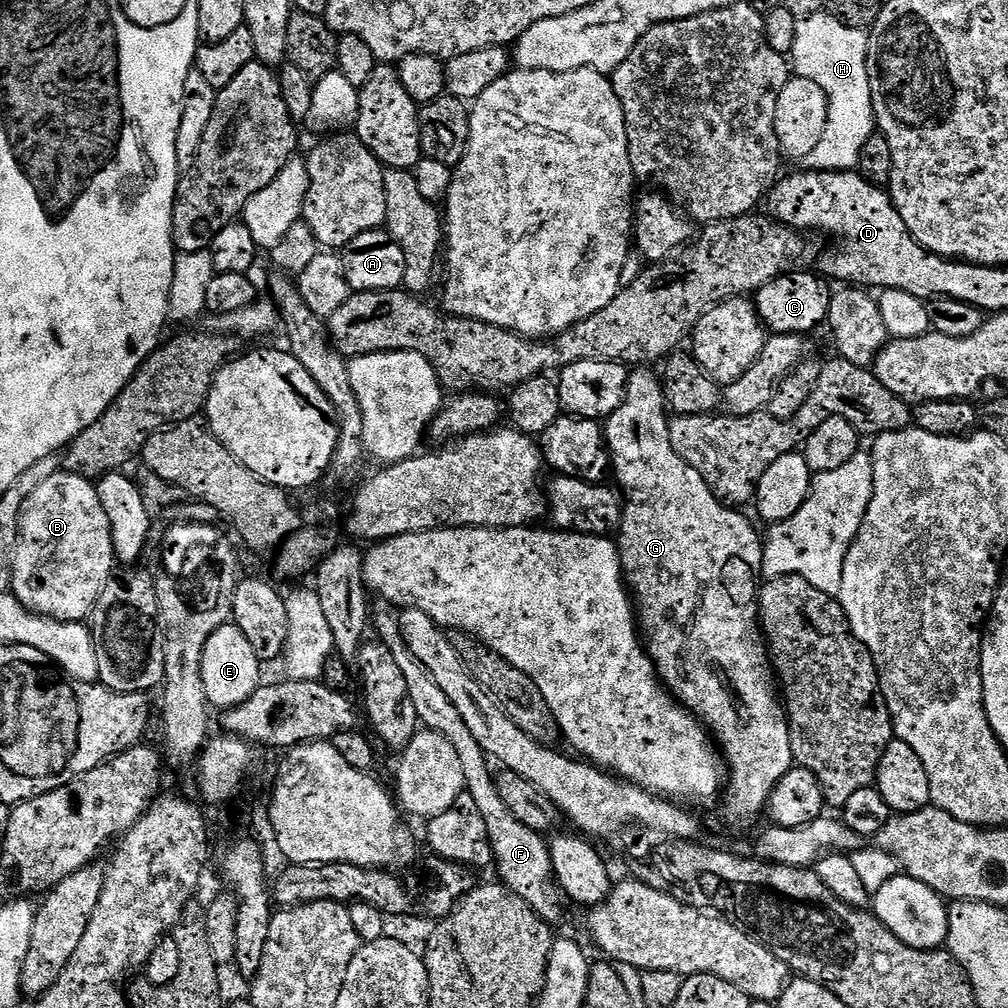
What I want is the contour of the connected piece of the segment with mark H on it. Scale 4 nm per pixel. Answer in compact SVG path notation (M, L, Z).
M828 12L803 17L797 21L798 31L795 35L794 50L791 54L793 73L808 78L822 87L827 96L828 110L825 133L821 142L810 150L802 164L805 169L822 172L843 172L852 170L859 165L862 147L870 138L875 127L873 114L873 95L870 94L868 70L868 35L863 29L845 26L836 16Z

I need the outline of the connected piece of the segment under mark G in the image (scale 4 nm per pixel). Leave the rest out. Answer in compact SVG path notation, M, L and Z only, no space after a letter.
M644 366L629 371L628 389L624 395L622 406L618 406L618 410L614 410L614 414L608 417L604 428L604 438L608 441L608 455L612 457L611 471L614 473L614 480L616 476L615 483L624 497L624 517L618 533L620 565L624 567L624 579L634 597L635 607L638 609L638 624L642 629L643 639L646 641L646 651L652 657L652 664L660 675L660 683L672 693L676 703L683 704L708 729L711 739L715 741L722 753L728 779L726 784L728 801L724 804L724 820L728 824L748 824L751 820L758 819L760 812L762 816L768 807L768 799L774 786L778 786L778 782L782 782L782 778L794 766L792 747L790 746L788 713L778 695L778 680L774 675L768 642L765 640L760 626L760 602L756 572L758 576L758 570L764 567L764 540L761 533L760 536L756 533L755 526L740 513L743 511L723 504L712 493L710 486L702 478L702 474L698 474L698 470L694 470L694 466L687 464L678 454L678 450L674 450L674 446L670 442L669 423L670 416L666 411L661 377L657 373L655 376L652 370Z

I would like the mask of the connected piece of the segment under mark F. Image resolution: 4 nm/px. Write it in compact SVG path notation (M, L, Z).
M377 599L371 605L370 620L374 625L374 632L376 628L375 635L387 646L390 654L394 654L394 662L398 662L398 667L402 669L402 675L406 678L406 690L410 690L410 702L414 702L414 710L418 714L420 724L425 729L442 734L450 742L450 746L454 746L454 751L462 762L464 787L467 795L472 796L474 802L478 802L478 811L486 821L486 834L490 838L495 871L500 871L499 879L505 888L523 898L542 919L548 921L549 925L556 926L560 920L562 896L552 875L552 859L548 853L549 841L541 833L522 826L522 822L518 822L518 818L510 814L506 802L502 802L502 797L496 789L493 769L488 769L489 757L484 755L482 746L478 746L474 734L470 734L470 726L462 722L458 706L454 706L454 702L446 698L442 686L434 682L432 672L426 670L426 666L422 666L422 662L414 658L410 646L406 646L402 638L400 612L396 605Z

